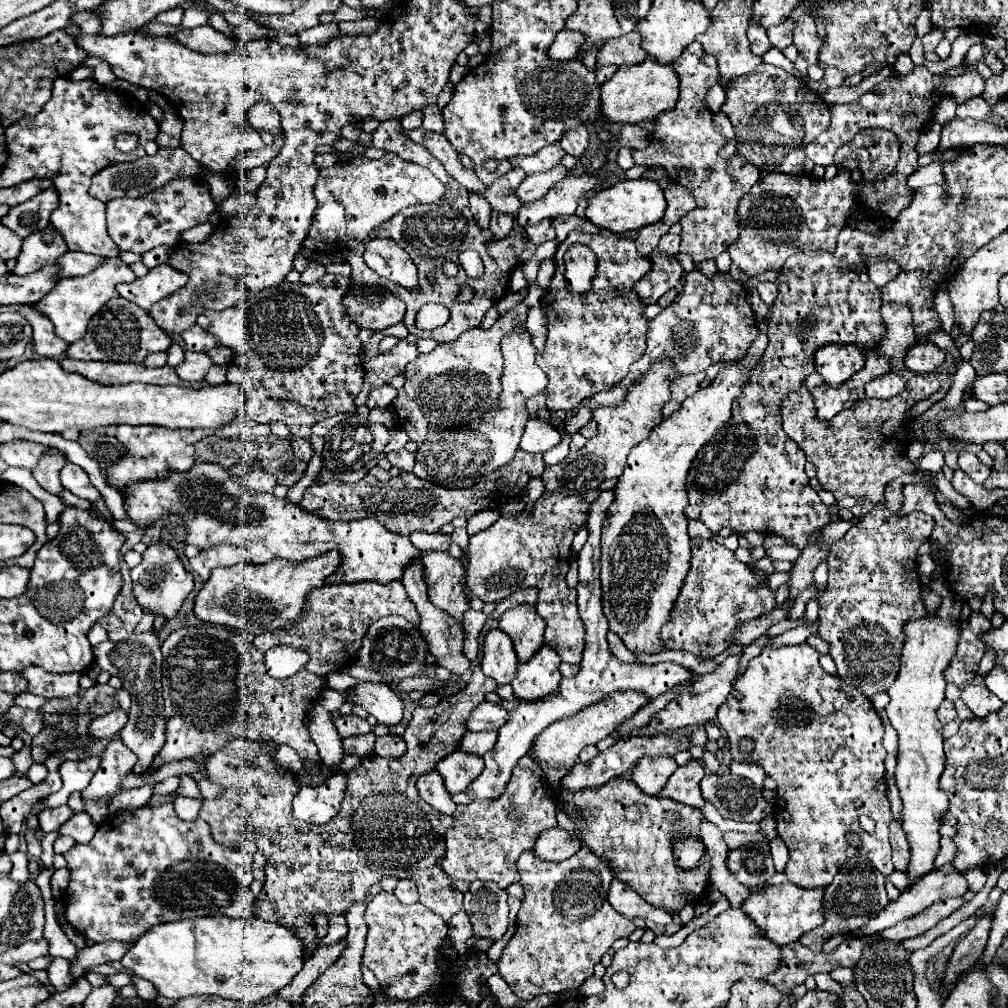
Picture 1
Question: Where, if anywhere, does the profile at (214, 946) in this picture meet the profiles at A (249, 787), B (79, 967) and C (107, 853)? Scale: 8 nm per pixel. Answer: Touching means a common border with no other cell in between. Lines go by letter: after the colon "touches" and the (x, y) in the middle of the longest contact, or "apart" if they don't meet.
A: touches (286, 927)
B: touches (126, 952)
C: touches (192, 918)

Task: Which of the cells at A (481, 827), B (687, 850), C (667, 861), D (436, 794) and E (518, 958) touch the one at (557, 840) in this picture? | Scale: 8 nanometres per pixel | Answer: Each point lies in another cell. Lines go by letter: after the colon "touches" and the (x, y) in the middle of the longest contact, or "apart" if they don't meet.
A: touches (541, 833)
B: apart
C: touches (577, 836)
D: apart
E: touches (553, 861)

